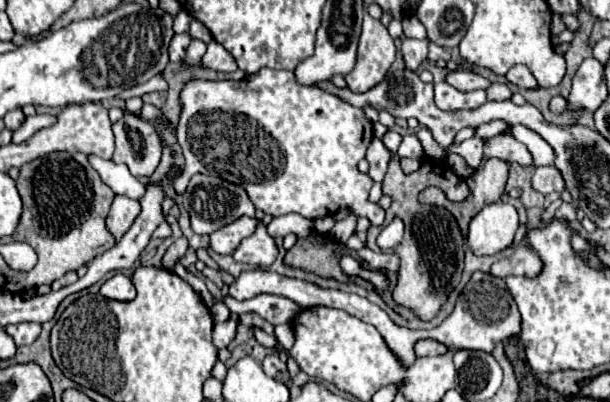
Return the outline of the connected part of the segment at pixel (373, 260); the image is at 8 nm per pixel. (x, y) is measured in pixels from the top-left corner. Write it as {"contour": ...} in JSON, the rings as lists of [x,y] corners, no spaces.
{"contour":[[[367,246],[361,248],[359,258],[365,260],[369,264],[369,268],[373,270],[385,270],[385,272],[397,272],[399,270],[399,256],[395,252],[373,252]]]}

